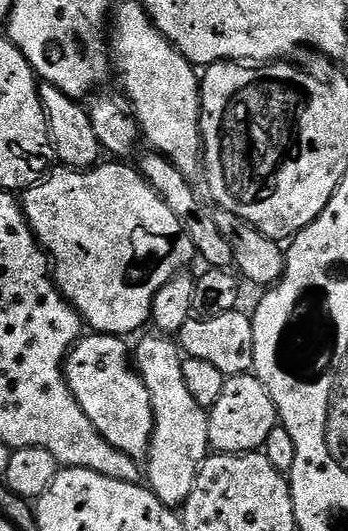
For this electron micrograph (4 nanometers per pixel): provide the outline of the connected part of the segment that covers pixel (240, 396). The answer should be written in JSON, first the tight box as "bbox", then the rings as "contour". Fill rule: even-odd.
{"bbox":[209,374,278,454],"contour":[[[234,374],[226,377],[223,396],[209,411],[209,445],[219,454],[252,454],[264,447],[267,436],[278,425],[275,404],[257,375]]]}

